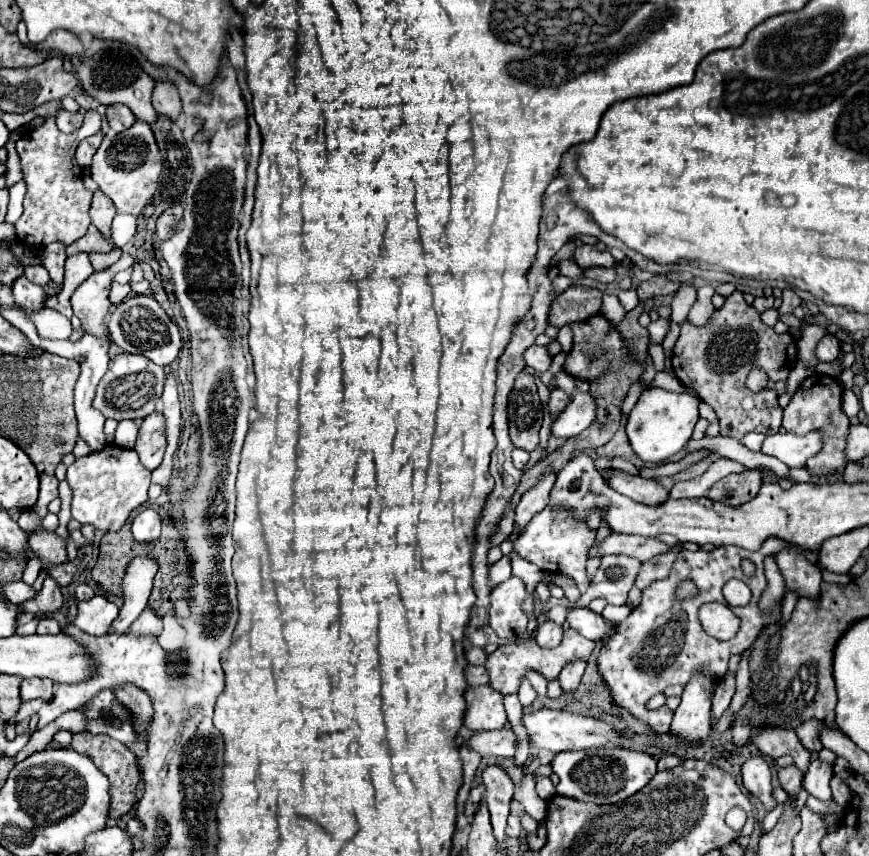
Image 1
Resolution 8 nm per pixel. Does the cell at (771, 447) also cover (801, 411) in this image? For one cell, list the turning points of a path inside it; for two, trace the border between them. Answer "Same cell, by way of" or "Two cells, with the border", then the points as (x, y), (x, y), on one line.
Two cells, with the border (788, 433), (804, 435), (818, 430), (824, 433), (822, 450), (814, 457), (811, 457), (806, 462), (805, 467)

